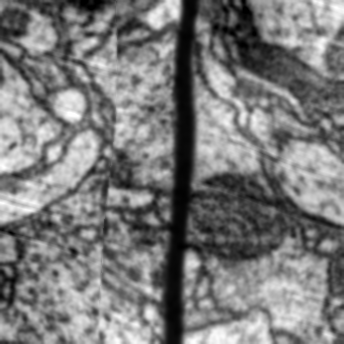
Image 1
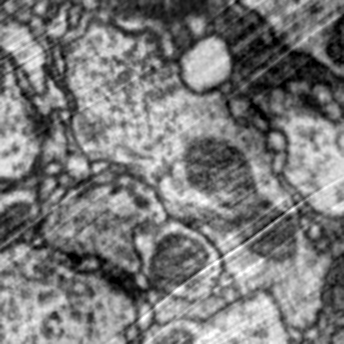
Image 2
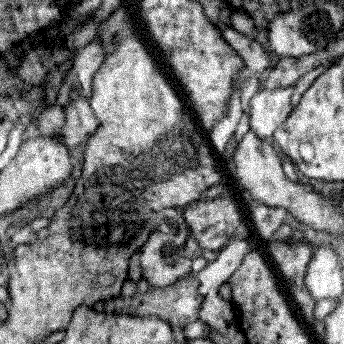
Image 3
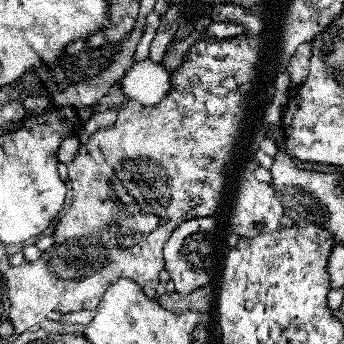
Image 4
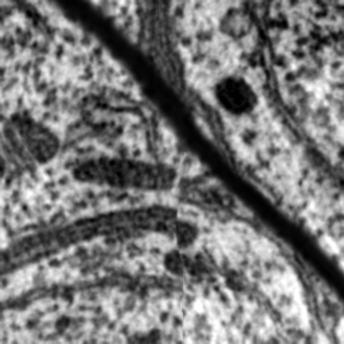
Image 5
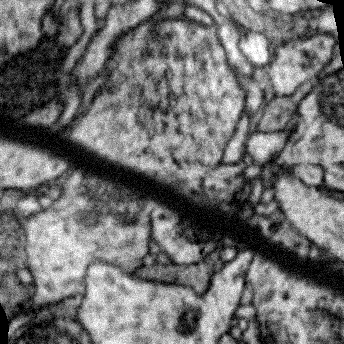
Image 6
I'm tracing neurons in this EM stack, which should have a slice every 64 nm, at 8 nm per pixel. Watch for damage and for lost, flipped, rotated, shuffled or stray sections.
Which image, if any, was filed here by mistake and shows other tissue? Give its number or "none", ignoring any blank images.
5

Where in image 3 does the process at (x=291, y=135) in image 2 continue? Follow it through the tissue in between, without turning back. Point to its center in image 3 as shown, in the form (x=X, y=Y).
(x=40, y=166)

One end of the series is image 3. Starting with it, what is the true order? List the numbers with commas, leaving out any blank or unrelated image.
3, 1, 6, 4, 2

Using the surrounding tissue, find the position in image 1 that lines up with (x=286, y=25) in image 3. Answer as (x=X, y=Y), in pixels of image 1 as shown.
(x=45, y=20)

